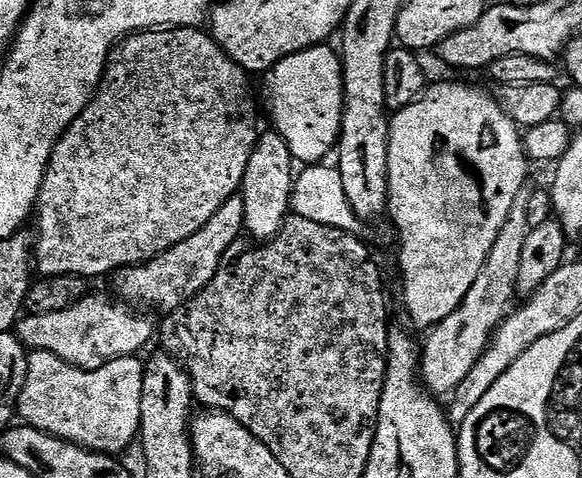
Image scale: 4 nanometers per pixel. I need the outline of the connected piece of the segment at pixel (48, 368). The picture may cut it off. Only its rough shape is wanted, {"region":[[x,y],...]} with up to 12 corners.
{"region":[[28,353],[23,423],[93,452],[137,443],[145,361]]}

